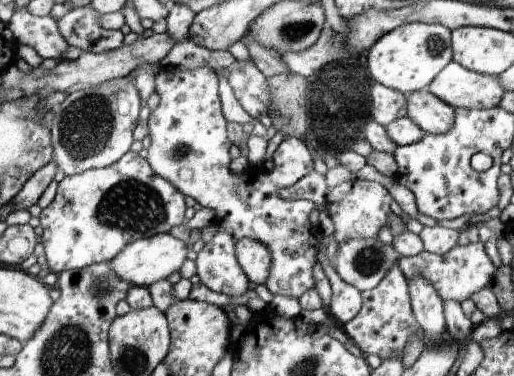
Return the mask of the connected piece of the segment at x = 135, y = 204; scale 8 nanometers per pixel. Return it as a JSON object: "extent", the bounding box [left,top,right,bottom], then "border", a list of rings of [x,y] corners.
{"extent":[38,151,186,275],"border":[[[130,151],[130,154],[125,154],[122,159],[113,165],[104,168],[93,168],[92,170],[87,170],[80,174],[66,176],[62,181],[60,181],[54,201],[52,201],[52,203],[50,203],[50,205],[48,205],[48,207],[46,207],[39,216],[41,224],[38,230],[40,243],[44,246],[46,261],[48,262],[48,267],[50,267],[52,272],[60,275],[66,271],[83,270],[86,267],[99,262],[110,262],[112,258],[114,258],[114,256],[116,256],[117,253],[120,252],[129,242],[141,238],[153,237],[158,233],[164,234],[170,232],[172,227],[182,224],[182,221],[184,221],[184,211],[186,211],[186,209],[186,205],[184,205],[184,195],[181,191],[178,188],[174,188],[168,180],[164,180],[161,176],[154,173],[148,160],[140,157],[139,153],[133,153]]]}

